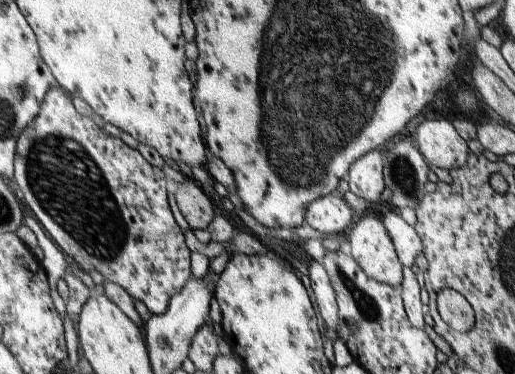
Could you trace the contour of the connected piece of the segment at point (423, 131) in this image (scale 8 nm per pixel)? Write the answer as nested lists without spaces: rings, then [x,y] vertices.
[[[444,119],[422,121],[415,136],[418,149],[428,165],[449,171],[465,166],[469,145],[452,126],[452,122]]]

